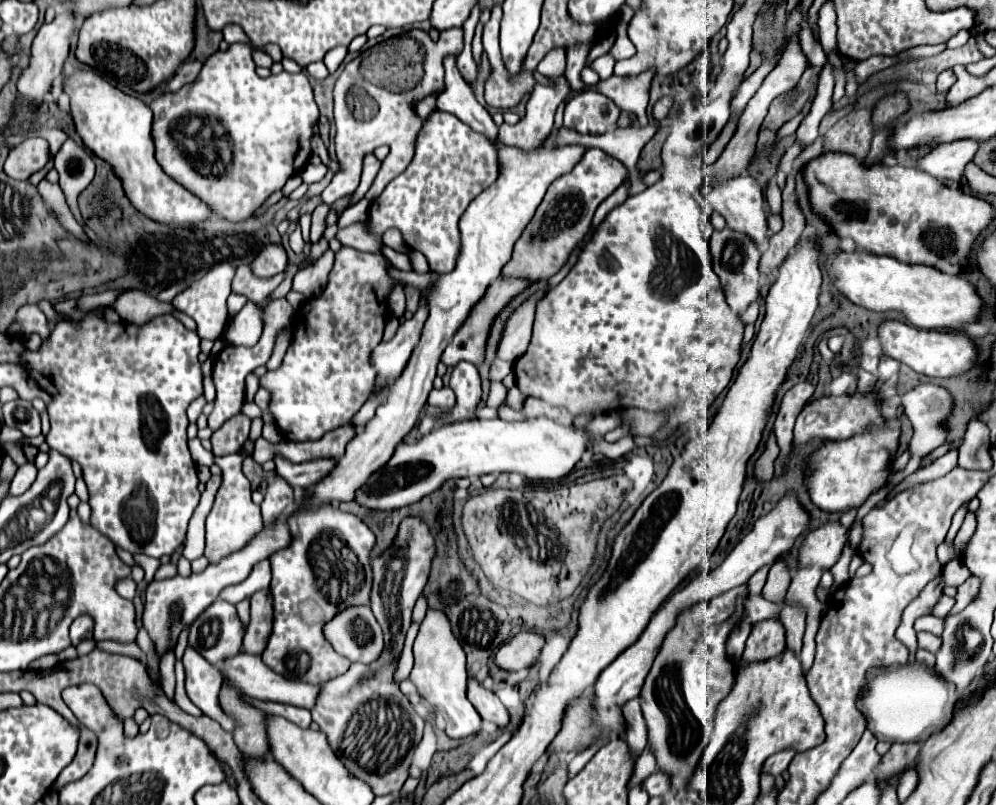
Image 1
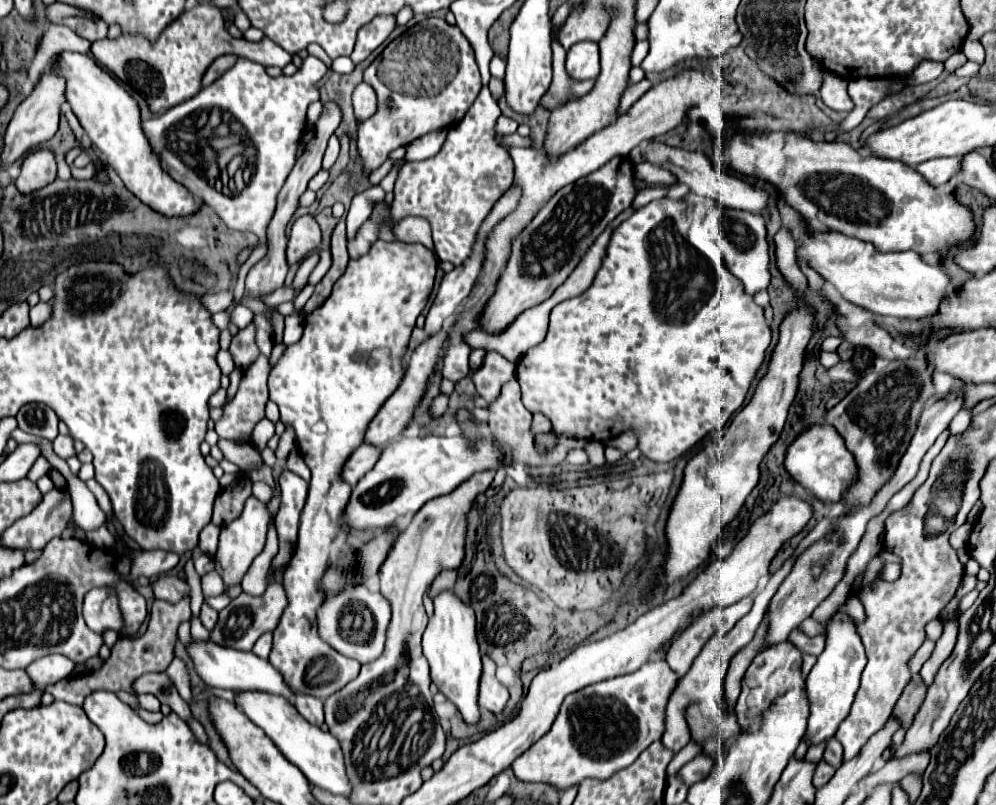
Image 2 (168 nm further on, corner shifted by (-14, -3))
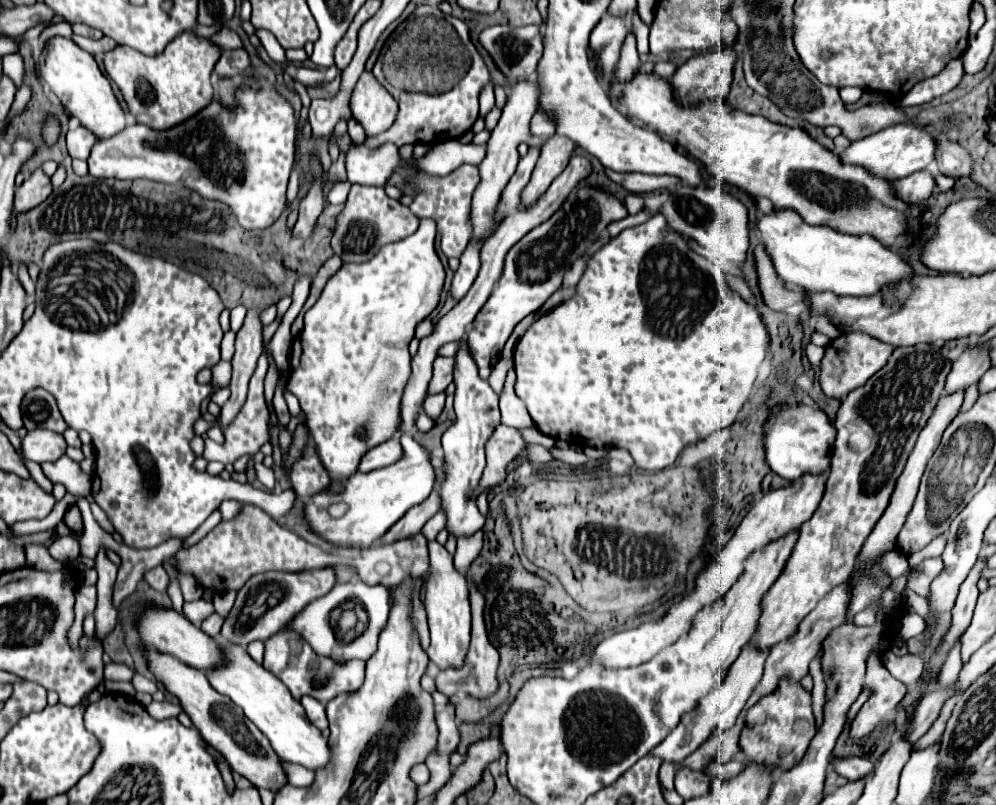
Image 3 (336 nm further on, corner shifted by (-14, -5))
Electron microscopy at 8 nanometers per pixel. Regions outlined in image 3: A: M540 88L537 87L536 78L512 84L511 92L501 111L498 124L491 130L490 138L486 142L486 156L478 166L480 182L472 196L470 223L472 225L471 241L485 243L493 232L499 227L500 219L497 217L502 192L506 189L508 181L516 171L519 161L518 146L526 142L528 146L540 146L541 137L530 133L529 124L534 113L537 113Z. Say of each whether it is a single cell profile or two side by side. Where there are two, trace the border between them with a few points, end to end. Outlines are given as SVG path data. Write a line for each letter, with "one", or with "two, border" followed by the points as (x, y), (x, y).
A: one

